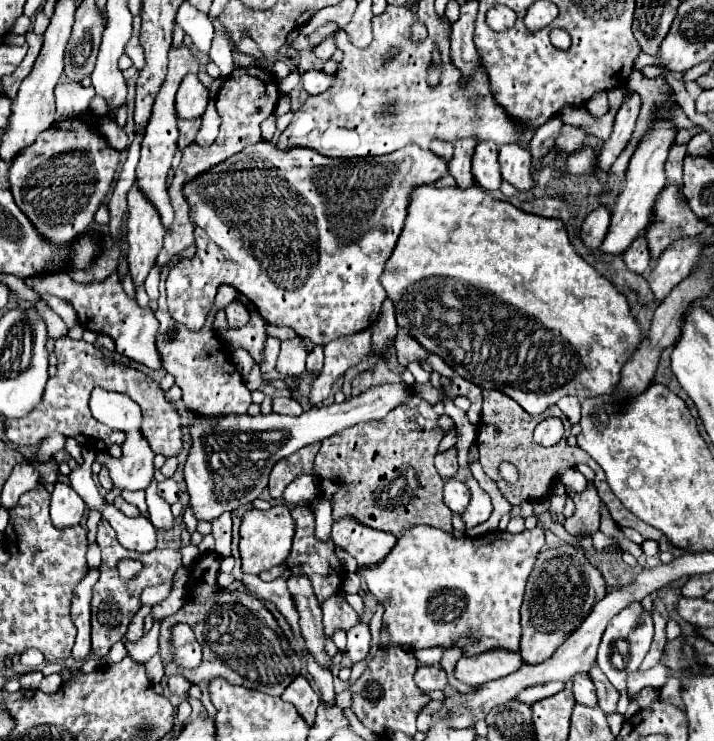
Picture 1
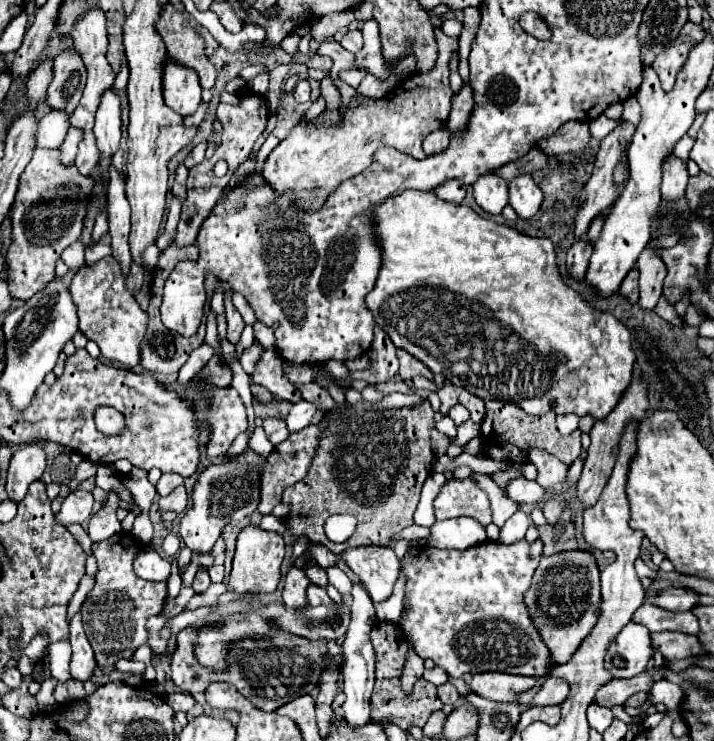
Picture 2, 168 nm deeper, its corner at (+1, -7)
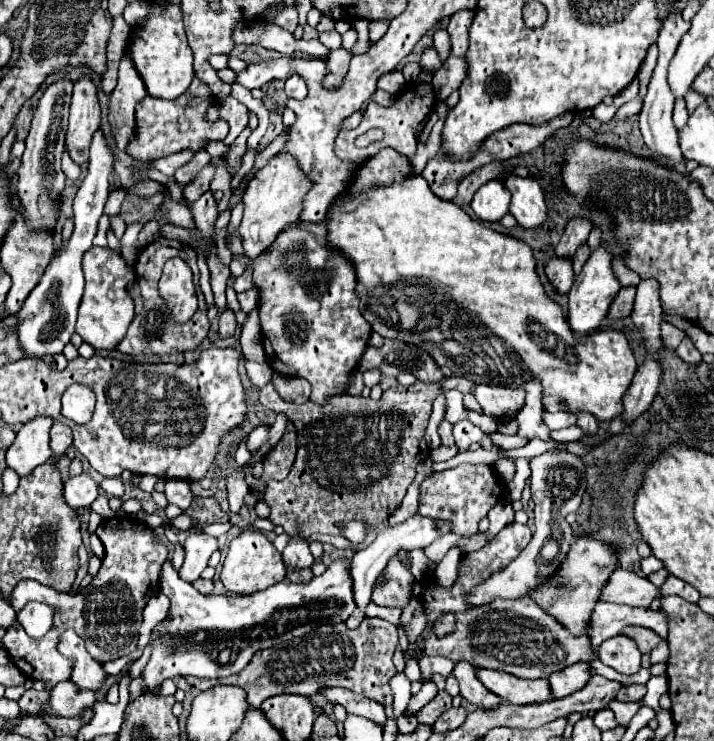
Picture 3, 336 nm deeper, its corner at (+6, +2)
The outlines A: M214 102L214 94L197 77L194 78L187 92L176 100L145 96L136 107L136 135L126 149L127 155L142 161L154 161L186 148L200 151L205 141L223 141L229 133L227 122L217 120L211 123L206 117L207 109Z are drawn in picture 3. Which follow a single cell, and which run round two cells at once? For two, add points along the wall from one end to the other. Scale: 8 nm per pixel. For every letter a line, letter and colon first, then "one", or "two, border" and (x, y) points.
A: one

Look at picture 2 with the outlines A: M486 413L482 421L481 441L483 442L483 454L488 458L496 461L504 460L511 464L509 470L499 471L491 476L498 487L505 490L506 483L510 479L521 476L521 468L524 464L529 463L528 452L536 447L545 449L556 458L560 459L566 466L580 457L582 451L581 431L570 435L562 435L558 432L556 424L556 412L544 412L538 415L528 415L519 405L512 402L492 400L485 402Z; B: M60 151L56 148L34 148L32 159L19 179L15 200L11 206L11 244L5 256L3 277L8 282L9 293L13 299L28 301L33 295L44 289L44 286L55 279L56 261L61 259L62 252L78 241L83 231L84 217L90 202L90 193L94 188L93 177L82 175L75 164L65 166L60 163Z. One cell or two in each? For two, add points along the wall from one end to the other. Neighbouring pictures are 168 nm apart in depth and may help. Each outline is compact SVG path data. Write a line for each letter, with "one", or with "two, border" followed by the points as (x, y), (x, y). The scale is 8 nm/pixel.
A: one
B: one

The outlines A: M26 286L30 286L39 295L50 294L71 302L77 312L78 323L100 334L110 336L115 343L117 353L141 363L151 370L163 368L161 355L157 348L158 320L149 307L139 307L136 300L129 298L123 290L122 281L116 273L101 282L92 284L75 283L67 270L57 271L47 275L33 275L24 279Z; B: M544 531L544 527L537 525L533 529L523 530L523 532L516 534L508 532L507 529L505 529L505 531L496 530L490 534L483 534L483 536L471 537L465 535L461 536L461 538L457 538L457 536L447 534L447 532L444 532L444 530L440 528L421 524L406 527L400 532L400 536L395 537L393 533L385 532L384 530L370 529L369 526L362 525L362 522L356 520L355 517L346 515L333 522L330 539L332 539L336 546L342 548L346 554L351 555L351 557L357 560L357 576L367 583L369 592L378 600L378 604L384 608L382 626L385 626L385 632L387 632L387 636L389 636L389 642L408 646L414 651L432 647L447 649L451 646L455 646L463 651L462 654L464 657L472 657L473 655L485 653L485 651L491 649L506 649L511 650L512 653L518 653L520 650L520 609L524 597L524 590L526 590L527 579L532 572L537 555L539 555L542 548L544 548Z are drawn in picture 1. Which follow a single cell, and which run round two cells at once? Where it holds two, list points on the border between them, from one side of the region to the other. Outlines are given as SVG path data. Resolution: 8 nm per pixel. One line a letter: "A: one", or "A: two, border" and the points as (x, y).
A: one
B: two, border (398, 537), (382, 560), (375, 564), (358, 567)

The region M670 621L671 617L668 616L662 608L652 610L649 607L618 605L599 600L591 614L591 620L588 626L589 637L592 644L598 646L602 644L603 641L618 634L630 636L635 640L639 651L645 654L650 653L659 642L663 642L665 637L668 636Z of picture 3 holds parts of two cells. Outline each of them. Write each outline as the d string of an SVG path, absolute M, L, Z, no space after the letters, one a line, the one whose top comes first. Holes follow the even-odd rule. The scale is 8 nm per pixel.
M597 601L591 614L589 637L592 644L598 646L603 641L620 634L631 626L649 628L659 636L667 637L671 617L662 608L652 610L649 607L634 607Z
M637 626L624 628L620 634L630 636L633 640L635 640L637 647L639 647L639 651L641 651L642 654L650 653L651 650L659 644L659 642L663 642L665 639L649 628Z

